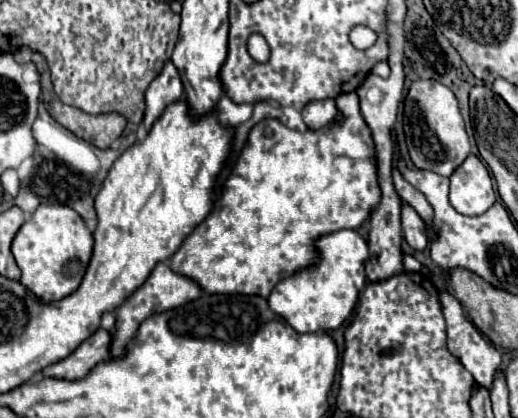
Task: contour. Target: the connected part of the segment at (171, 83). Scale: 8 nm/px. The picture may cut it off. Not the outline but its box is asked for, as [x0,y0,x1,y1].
[143,62,183,130]

